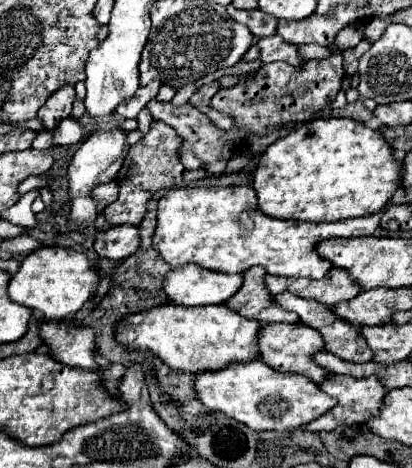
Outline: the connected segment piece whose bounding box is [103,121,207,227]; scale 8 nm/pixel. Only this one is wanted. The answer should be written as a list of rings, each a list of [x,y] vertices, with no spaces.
[[[153,121],[151,131],[143,135],[143,139],[129,147],[129,153],[123,161],[119,171],[119,197],[115,203],[107,205],[103,217],[107,219],[109,227],[117,225],[139,225],[147,211],[147,201],[153,197],[155,191],[173,189],[173,187],[189,187],[197,179],[207,177],[207,171],[187,171],[177,155],[177,147],[181,147],[181,137],[161,121]]]

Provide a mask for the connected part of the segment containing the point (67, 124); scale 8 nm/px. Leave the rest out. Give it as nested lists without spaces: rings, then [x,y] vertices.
[[[67,117],[57,125],[53,141],[55,141],[55,145],[73,145],[73,143],[79,143],[85,135],[87,133],[81,127],[81,123],[73,117]]]

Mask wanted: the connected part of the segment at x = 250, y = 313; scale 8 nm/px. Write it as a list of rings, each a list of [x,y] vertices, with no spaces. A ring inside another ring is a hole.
[[[251,267],[243,277],[245,283],[237,295],[225,303],[229,309],[237,311],[243,317],[261,321],[261,323],[299,323],[299,315],[291,313],[275,303],[271,293],[265,287],[265,275],[267,271],[263,267]]]

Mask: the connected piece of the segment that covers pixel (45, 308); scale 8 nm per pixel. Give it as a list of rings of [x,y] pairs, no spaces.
[[[53,245],[37,249],[35,253],[25,257],[19,273],[13,275],[9,283],[9,297],[19,305],[41,311],[47,319],[59,321],[69,315],[75,315],[95,295],[99,283],[101,275],[91,265],[85,253]]]

